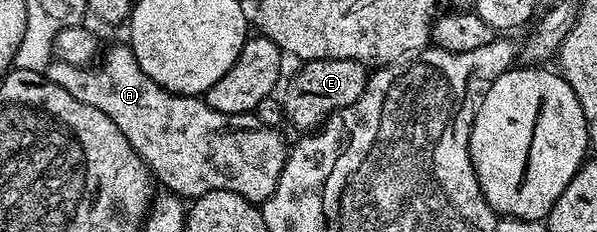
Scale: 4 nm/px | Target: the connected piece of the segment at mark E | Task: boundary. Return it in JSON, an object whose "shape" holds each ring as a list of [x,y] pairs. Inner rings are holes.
{"shape":[[[319,58],[313,62],[304,62],[301,70],[283,87],[282,114],[300,129],[311,132],[323,127],[328,117],[336,110],[346,108],[362,96],[370,77],[369,67],[358,60],[338,60],[337,58]]]}

